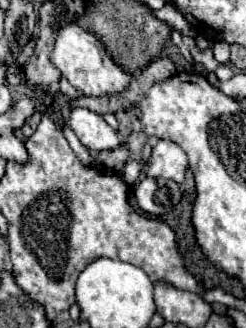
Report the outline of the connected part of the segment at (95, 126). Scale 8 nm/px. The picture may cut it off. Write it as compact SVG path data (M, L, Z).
M82 107L72 109L68 125L72 127L72 131L80 139L80 143L94 153L114 151L120 147L118 133L104 121L102 115L94 113L90 109L82 109Z

